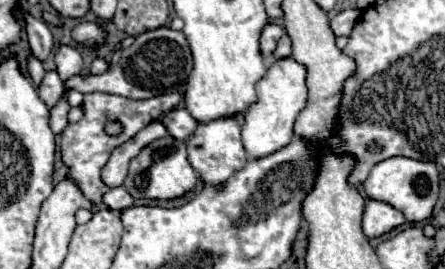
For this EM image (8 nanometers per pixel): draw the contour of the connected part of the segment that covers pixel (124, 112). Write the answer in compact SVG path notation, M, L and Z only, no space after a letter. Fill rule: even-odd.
M179 92L154 96L154 98L148 98L148 100L130 100L130 98L124 98L124 96L114 96L114 94L86 94L84 96L86 114L80 122L70 124L60 134L60 150L62 150L64 164L70 168L70 178L76 178L76 184L80 186L80 190L84 190L84 196L88 200L100 202L102 196L108 192L108 186L104 186L100 182L100 172L102 172L104 164L108 162L112 150L118 148L122 142L134 138L140 130L153 120L176 108L181 100L182 96ZM108 120L122 122L124 132L120 136L108 136L104 132L104 124Z

